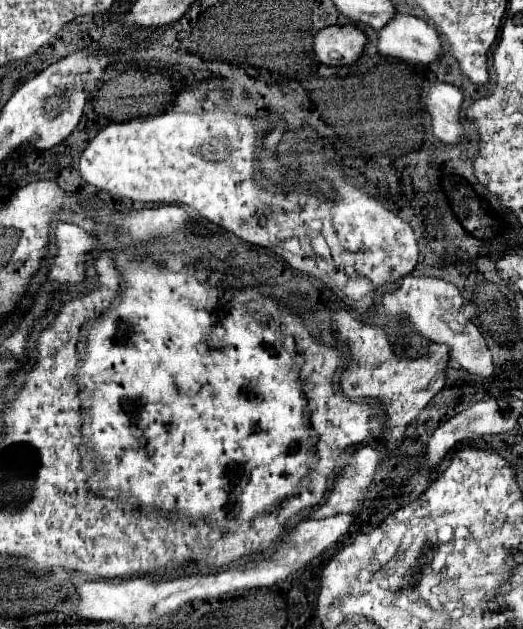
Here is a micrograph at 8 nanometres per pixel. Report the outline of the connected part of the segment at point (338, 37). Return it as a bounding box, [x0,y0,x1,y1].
[314,26,366,66]

